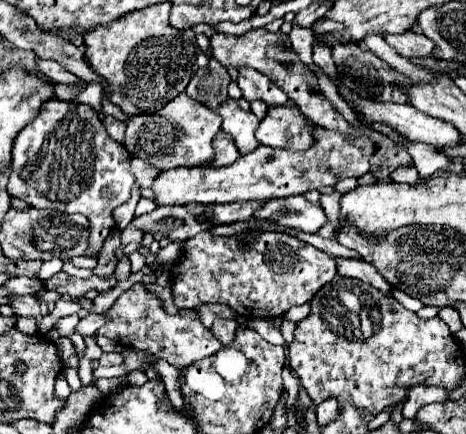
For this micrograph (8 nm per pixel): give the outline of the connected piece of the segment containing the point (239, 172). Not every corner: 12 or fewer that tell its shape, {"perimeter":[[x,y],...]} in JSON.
{"perimeter":[[315,127],[227,167],[175,167],[157,205],[267,201],[369,171],[375,143]]}

